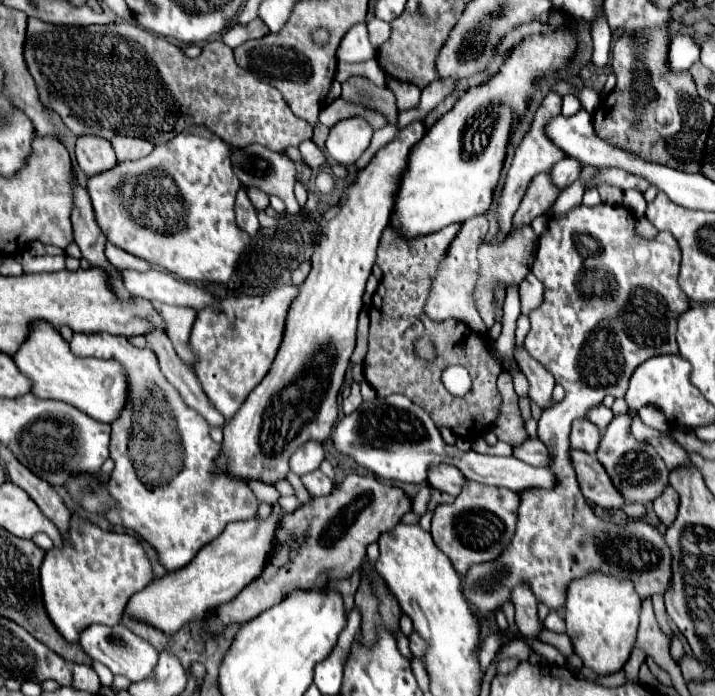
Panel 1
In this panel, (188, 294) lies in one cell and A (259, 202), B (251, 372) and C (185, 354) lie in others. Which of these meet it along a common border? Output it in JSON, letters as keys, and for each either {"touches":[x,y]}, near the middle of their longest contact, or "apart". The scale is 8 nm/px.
{"A":"apart","B":{"touches":[209,305]},"C":{"touches":[174,304]}}

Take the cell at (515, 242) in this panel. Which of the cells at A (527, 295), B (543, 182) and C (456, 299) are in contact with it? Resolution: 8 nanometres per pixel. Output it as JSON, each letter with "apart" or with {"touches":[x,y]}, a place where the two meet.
{"A":{"touches":[523,277]},"B":{"touches":[521,225]},"C":{"touches":[474,286]}}

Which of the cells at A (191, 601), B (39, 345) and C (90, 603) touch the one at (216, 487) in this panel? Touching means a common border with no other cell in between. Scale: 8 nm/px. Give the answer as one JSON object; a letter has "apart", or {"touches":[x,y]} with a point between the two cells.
{"A":{"touches":[209,541]},"B":{"touches":[106,360]},"C":{"touches":[134,532]}}

